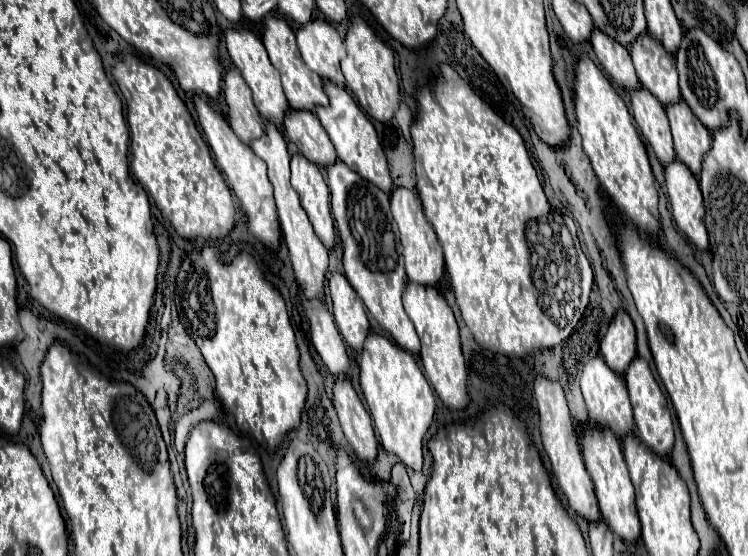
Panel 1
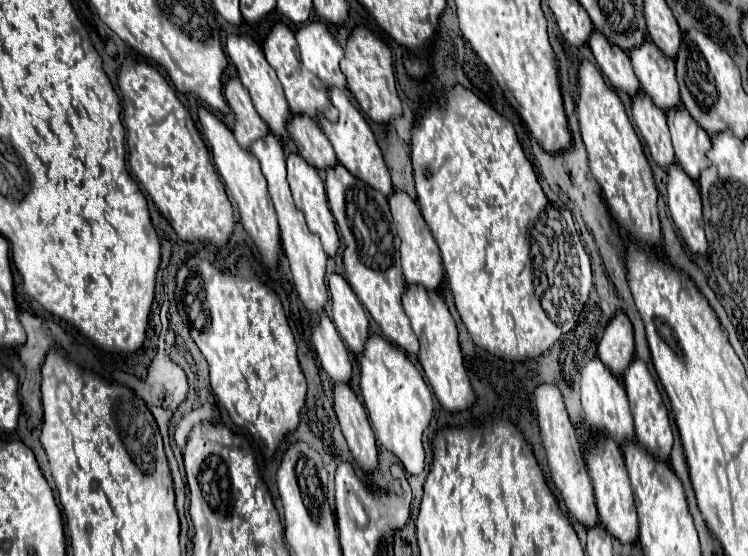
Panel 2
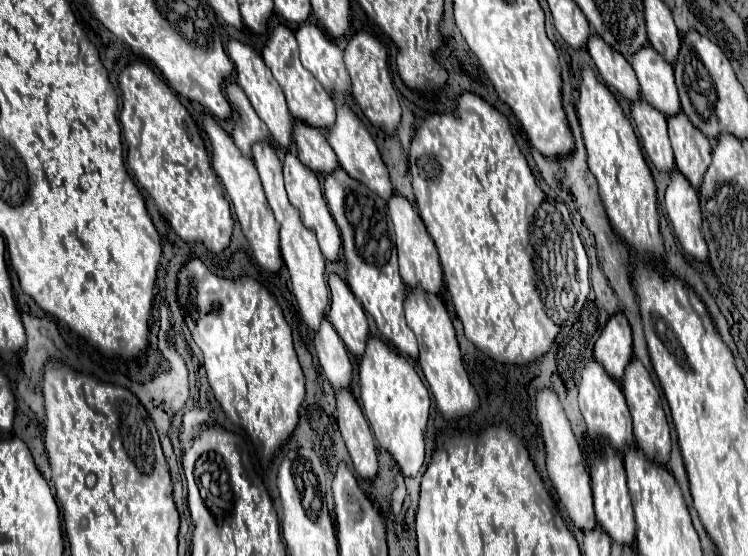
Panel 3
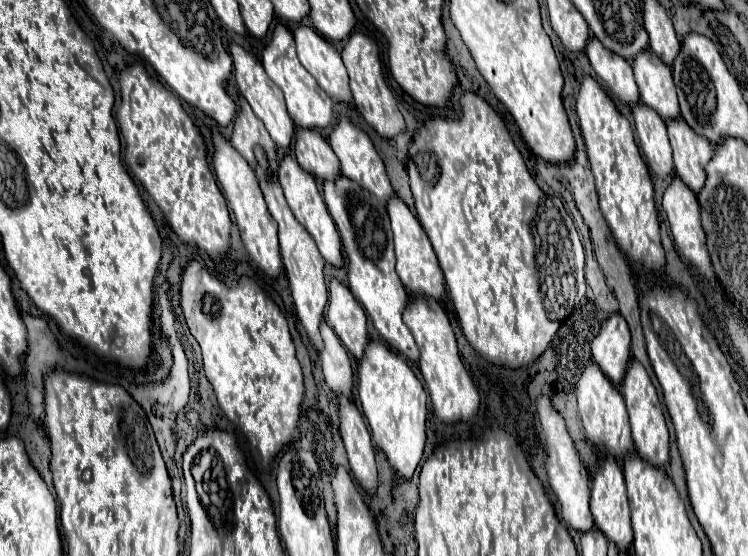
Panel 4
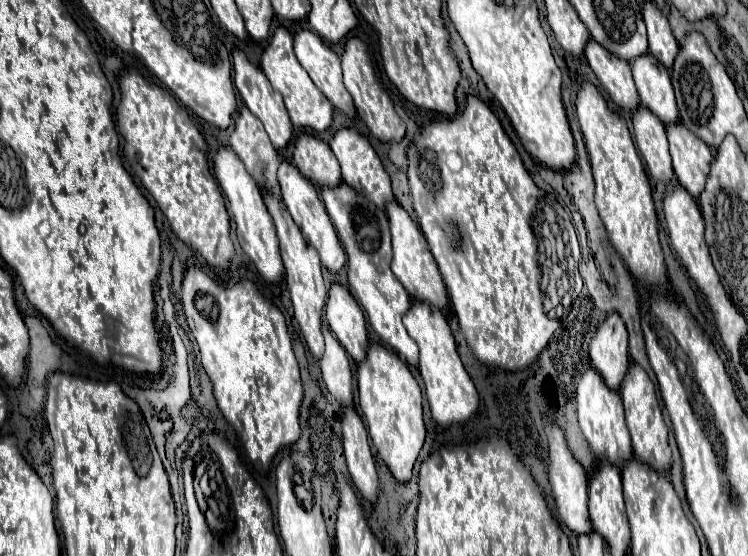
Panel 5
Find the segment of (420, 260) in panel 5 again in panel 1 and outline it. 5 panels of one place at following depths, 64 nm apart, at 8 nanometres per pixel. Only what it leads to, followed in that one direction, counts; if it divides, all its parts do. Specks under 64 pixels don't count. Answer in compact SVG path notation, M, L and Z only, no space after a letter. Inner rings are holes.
M394 188L390 194L390 204L392 204L392 216L400 230L400 242L404 248L402 256L404 256L408 282L416 282L422 286L436 286L440 282L440 278L444 276L444 258L442 258L442 248L438 244L436 232L424 216L420 198L416 194L412 194L412 190Z

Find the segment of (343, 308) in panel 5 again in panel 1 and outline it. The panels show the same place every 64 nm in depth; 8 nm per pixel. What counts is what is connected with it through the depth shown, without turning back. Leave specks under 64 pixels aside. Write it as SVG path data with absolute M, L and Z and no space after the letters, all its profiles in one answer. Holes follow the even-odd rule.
M338 272L330 274L328 286L330 286L332 304L334 304L334 322L340 334L344 336L346 344L352 350L360 352L370 330L366 308L358 298L358 294L350 288L344 274L338 274Z

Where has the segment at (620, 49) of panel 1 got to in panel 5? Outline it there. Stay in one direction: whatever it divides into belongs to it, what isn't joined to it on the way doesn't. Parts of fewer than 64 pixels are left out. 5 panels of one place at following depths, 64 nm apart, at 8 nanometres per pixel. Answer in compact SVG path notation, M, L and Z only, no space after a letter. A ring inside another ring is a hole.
M590 40L586 46L586 60L616 106L624 110L638 108L638 92L628 62L612 56L606 48L602 48L594 40Z

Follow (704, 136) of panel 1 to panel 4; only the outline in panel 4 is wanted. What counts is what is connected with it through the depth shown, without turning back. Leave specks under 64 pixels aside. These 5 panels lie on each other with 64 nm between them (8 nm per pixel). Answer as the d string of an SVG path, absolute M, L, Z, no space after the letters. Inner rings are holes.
M682 118L668 120L668 138L674 154L676 176L692 190L700 192L706 180L706 164L712 158L712 146L704 136L698 136Z

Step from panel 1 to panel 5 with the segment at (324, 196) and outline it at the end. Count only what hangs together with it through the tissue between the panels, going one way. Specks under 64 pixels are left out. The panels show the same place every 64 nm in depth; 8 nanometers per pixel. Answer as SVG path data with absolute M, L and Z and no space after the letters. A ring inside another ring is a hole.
M282 162L280 168L278 168L278 180L280 180L280 186L282 186L282 202L286 206L286 210L292 214L292 220L296 222L296 226L300 228L302 236L306 238L308 244L312 244L318 254L320 254L320 260L322 260L322 266L328 268L328 272L336 274L344 262L346 262L346 256L344 256L344 250L342 250L342 244L336 236L336 230L330 222L330 216L326 214L326 208L322 204L322 200L318 198L318 192L314 188L314 184L310 184L294 164L290 162Z

